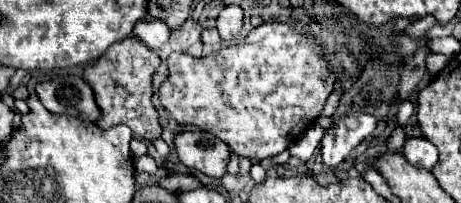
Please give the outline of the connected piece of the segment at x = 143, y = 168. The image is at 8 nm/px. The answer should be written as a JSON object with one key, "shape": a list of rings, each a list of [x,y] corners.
{"shape":[[[149,154],[135,159],[134,167],[136,171],[146,172],[149,174],[154,174],[158,169],[156,161]]]}

